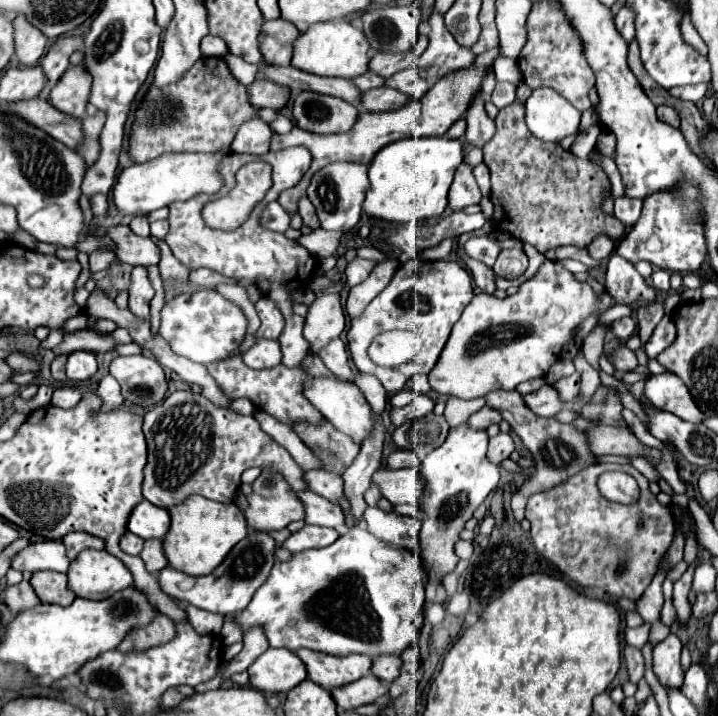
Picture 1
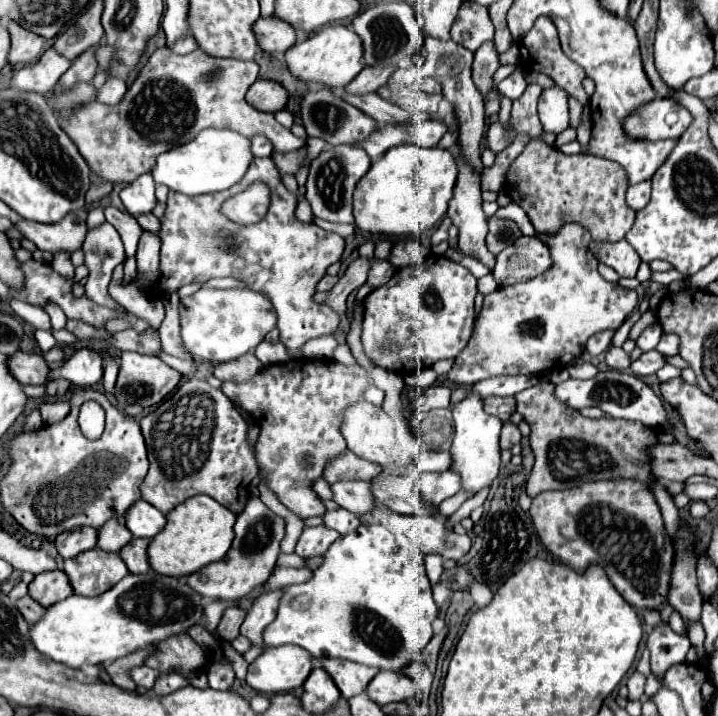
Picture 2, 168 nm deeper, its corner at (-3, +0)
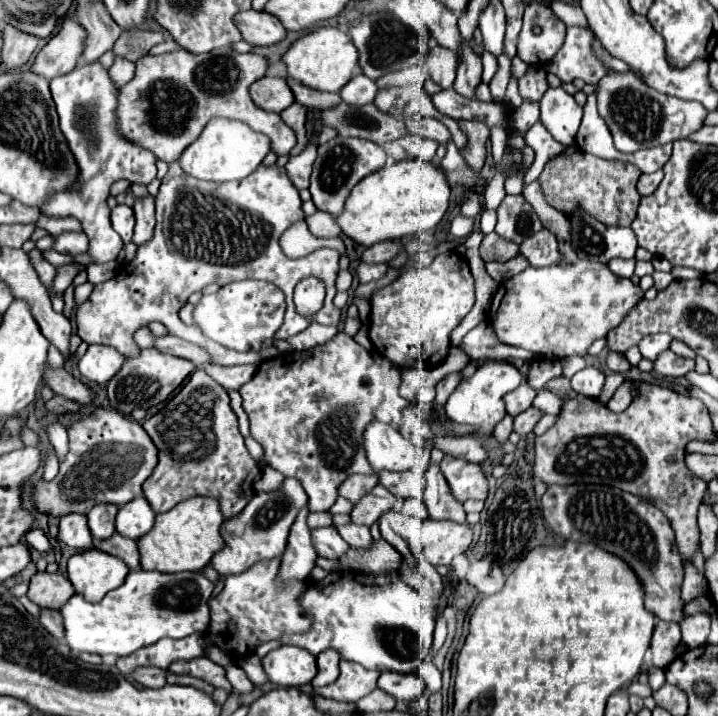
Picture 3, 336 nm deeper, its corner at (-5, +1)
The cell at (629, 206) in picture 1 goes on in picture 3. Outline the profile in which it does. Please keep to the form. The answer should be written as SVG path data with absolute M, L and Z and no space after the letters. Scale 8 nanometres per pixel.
M658 170L658 172L654 172L654 174L642 174L640 180L638 180L638 184L636 184L638 194L640 194L640 196L652 194L652 192L658 188L660 180L662 180L662 170Z

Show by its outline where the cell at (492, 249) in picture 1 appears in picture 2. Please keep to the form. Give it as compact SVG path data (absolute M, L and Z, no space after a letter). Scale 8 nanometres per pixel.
M490 217L488 219L488 237L486 237L486 245L488 249L498 255L504 247L512 245L518 237L522 235L522 231L518 229L518 225L510 219L498 219L498 217Z

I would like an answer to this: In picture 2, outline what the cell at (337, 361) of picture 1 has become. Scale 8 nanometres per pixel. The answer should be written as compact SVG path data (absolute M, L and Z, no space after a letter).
M326 335L326 337L306 341L306 345L302 345L300 353L302 353L302 357L332 357L336 345L338 345L336 339L332 335Z

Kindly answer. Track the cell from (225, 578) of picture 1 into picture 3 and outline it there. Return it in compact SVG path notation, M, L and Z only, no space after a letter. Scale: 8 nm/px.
M286 478L278 492L282 492L282 494L258 492L238 516L224 522L222 538L224 538L226 546L210 562L210 566L220 576L226 578L226 576L242 574L242 572L246 572L246 568L250 568L256 562L282 556L282 552L286 548L290 526L292 526L298 510L302 506L306 506L306 492L302 490L300 482L294 478Z

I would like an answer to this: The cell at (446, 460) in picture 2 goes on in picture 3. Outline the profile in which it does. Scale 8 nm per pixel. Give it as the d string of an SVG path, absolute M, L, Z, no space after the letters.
M440 436L440 438L436 438L434 446L438 450L442 450L446 456L462 458L468 462L484 462L488 458L488 452L484 450L484 446L478 440L474 440L472 436L462 436L462 438Z

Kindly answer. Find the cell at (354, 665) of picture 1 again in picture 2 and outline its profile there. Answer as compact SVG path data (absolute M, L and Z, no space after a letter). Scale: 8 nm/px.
M322 659L322 667L332 675L336 687L346 699L364 693L368 681L372 681L378 673L378 669L342 659Z

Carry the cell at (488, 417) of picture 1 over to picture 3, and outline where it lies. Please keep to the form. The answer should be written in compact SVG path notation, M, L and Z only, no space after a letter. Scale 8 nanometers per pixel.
M520 384L516 390L508 392L504 396L504 404L506 404L506 412L510 416L518 416L520 412L524 412L526 408L530 408L532 400L536 396L536 390L532 390L528 384Z

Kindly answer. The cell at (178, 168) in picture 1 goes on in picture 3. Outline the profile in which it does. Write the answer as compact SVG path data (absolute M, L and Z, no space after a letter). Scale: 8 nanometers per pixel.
M214 118L206 124L198 140L192 142L182 152L178 164L188 176L196 176L198 180L230 182L230 180L244 180L248 174L252 174L262 164L268 152L270 152L270 140L264 134L254 132L250 126L238 120Z

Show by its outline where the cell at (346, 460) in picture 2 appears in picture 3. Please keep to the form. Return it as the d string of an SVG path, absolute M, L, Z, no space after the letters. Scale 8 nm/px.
M354 474L350 478L346 478L346 482L342 482L338 486L338 494L348 498L350 502L356 502L358 498L362 498L370 488L374 488L378 484L378 474Z

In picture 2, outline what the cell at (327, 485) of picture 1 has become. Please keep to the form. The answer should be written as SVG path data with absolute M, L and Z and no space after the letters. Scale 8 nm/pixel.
M338 481L332 485L334 501L354 515L366 515L376 503L370 487L370 481Z

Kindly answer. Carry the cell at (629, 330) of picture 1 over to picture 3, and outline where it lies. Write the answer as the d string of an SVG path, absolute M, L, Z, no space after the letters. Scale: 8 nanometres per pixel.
M654 334L654 336L644 336L638 344L640 352L644 358L648 360L656 360L656 356L662 352L662 350L668 350L670 346L670 340L672 336L666 336L666 334Z

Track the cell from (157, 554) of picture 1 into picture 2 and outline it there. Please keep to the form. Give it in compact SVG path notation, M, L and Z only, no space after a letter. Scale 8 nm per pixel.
M132 539L128 545L124 545L118 551L118 555L122 557L122 561L130 569L130 573L148 573L150 571L146 547L148 547L146 539Z

